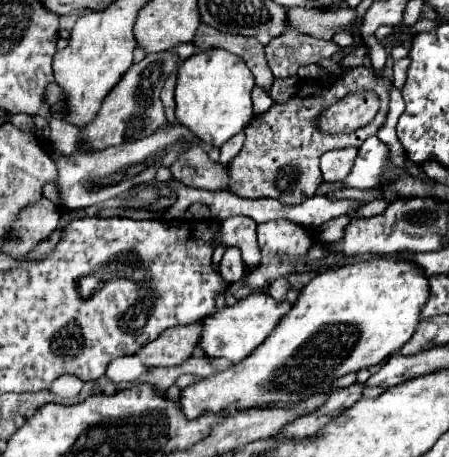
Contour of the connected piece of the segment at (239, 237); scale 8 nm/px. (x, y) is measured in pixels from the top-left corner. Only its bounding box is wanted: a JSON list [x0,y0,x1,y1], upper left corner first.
[217,216,259,268]

